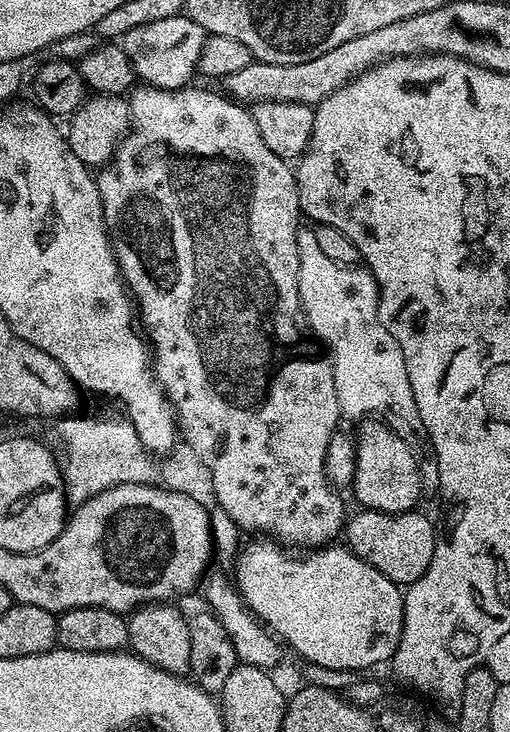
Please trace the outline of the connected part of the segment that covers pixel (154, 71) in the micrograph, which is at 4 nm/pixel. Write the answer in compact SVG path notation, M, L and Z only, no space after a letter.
M181 14L158 22L146 22L146 26L134 26L134 30L126 30L126 34L119 37L118 43L145 85L174 90L187 88L193 83L192 75L195 77L200 67L205 39L204 28L186 14Z

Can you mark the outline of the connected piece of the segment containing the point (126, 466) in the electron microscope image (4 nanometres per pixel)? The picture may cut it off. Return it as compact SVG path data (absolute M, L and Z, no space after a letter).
M69 414L57 419L52 428L56 435L55 447L58 449L59 466L64 478L64 490L69 505L84 504L94 494L98 494L107 488L113 488L119 484L156 484L158 464L150 455L147 448L142 446L138 438L138 430L126 418L120 420L116 416L80 416L81 414Z

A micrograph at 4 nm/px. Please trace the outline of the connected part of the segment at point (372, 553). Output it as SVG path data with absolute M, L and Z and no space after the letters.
M364 508L347 517L343 539L351 552L358 554L364 562L370 562L374 570L386 574L394 583L401 586L413 584L430 566L436 549L437 525L431 524L420 510L410 512L379 512Z

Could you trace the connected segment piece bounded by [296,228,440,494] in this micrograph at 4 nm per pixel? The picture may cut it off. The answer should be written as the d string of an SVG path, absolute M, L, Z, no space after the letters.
M302 228L297 232L298 238L298 252L299 252L299 294L300 304L304 308L305 315L308 321L312 324L316 335L327 346L329 353L332 357L334 364L334 388L338 394L338 406L341 413L345 417L348 416L360 416L359 418L379 418L392 429L393 432L398 434L398 438L402 438L402 442L406 442L406 446L410 446L410 450L414 454L414 458L419 463L422 471L420 473L420 486L425 493L433 492L433 494L439 493L440 479L438 478L438 466L436 465L436 451L434 446L430 442L428 437L428 431L426 430L426 422L422 422L422 414L418 414L418 406L414 402L414 390L410 390L410 378L406 372L406 362L402 355L402 348L395 341L393 334L390 333L387 323L382 319L379 311L379 284L373 278L372 273L367 267L361 265L345 265L338 262L333 262L321 249L319 249L317 236L313 229Z

